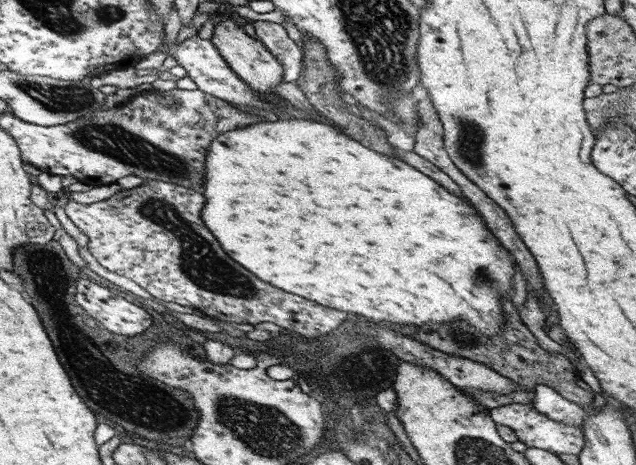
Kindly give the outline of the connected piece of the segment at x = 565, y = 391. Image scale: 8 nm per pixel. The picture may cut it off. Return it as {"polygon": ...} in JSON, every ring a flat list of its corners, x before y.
{"polygon":[[510,297,500,298,500,305,502,305,504,320,502,320,502,326,498,328,498,332,494,336,490,336,490,338,480,335,478,331,473,331,472,326,466,324,466,322,454,320,450,320,444,325,416,327,415,331,409,334,409,337,428,345,430,349,436,349,447,355,464,357,464,359,486,365,490,370,496,371,501,376,508,377,510,380,515,381,517,385,520,385,522,390,506,394,485,392,478,389,471,390,471,395,476,399,476,403,488,410,512,403,522,403,522,405,531,403,535,395,534,385,546,385,559,393,564,399,582,406,586,416,598,412,598,397,592,391,589,392,579,388,575,384,575,381,579,379,579,375,572,363,564,356,564,352,548,352,537,344,535,337,522,323,519,312,510,301]]}

